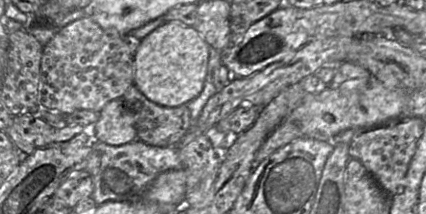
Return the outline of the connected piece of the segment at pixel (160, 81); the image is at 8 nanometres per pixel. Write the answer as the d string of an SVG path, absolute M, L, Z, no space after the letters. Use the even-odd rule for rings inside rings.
M166 21L141 40L133 55L134 85L152 102L178 107L202 92L207 76L210 45L193 26Z

